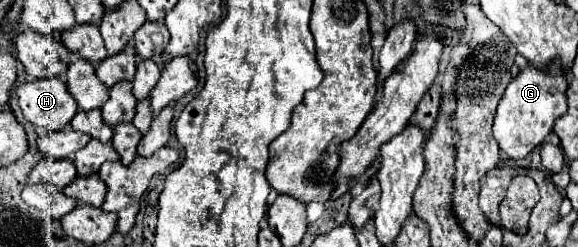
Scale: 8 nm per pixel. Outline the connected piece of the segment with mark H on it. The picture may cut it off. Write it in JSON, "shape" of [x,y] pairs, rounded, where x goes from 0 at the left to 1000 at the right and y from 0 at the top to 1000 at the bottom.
{"shape":[[[102,312],[47,328],[33,344],[29,393],[40,474],[78,530],[109,530],[133,466],[133,417]]]}

